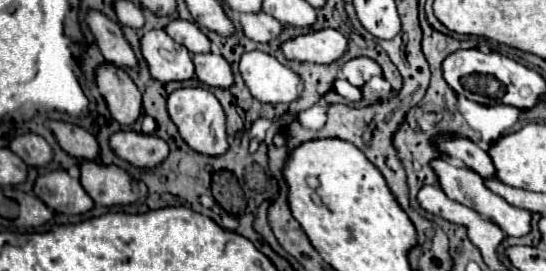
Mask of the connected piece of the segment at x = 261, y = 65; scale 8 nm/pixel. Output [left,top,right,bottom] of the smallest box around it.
[239,52,301,102]

